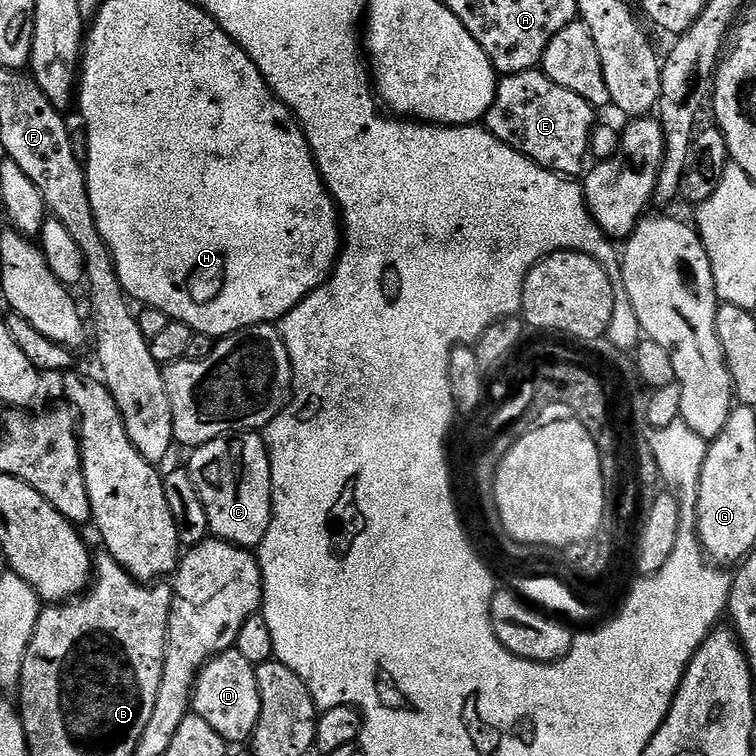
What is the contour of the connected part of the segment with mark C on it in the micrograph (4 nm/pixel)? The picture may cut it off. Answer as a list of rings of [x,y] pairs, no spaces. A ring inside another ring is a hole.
[[[256,430],[219,436],[201,444],[191,455],[192,461],[187,461],[186,467],[194,478],[194,486],[198,486],[202,506],[206,506],[209,533],[217,540],[225,540],[240,548],[259,549],[262,538],[266,538],[266,530],[270,530],[272,517],[272,458],[265,437]]]

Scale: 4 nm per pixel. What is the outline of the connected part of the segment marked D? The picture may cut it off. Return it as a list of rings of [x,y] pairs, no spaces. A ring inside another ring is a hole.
[[[235,650],[223,652],[208,661],[196,678],[196,686],[192,690],[191,711],[195,715],[206,718],[214,730],[229,745],[235,746],[251,741],[254,730],[258,726],[260,713],[260,695],[258,694],[258,678],[256,669],[242,654]]]

